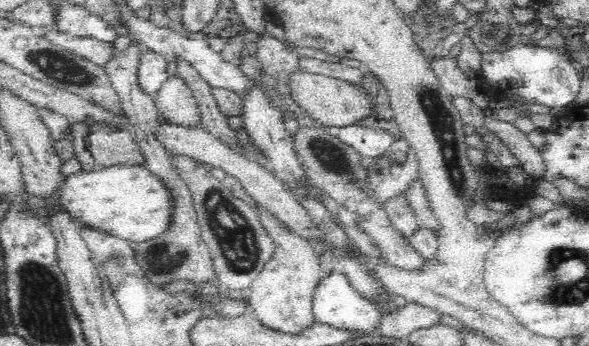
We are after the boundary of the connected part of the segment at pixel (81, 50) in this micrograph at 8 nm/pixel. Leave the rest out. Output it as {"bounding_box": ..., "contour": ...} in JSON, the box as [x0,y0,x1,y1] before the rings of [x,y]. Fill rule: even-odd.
{"bounding_box":[43,29,115,66],"contour":[[[57,29],[47,31],[43,38],[77,57],[87,59],[100,66],[104,66],[115,55],[113,45],[109,43],[99,42],[95,39],[77,38]]]}

